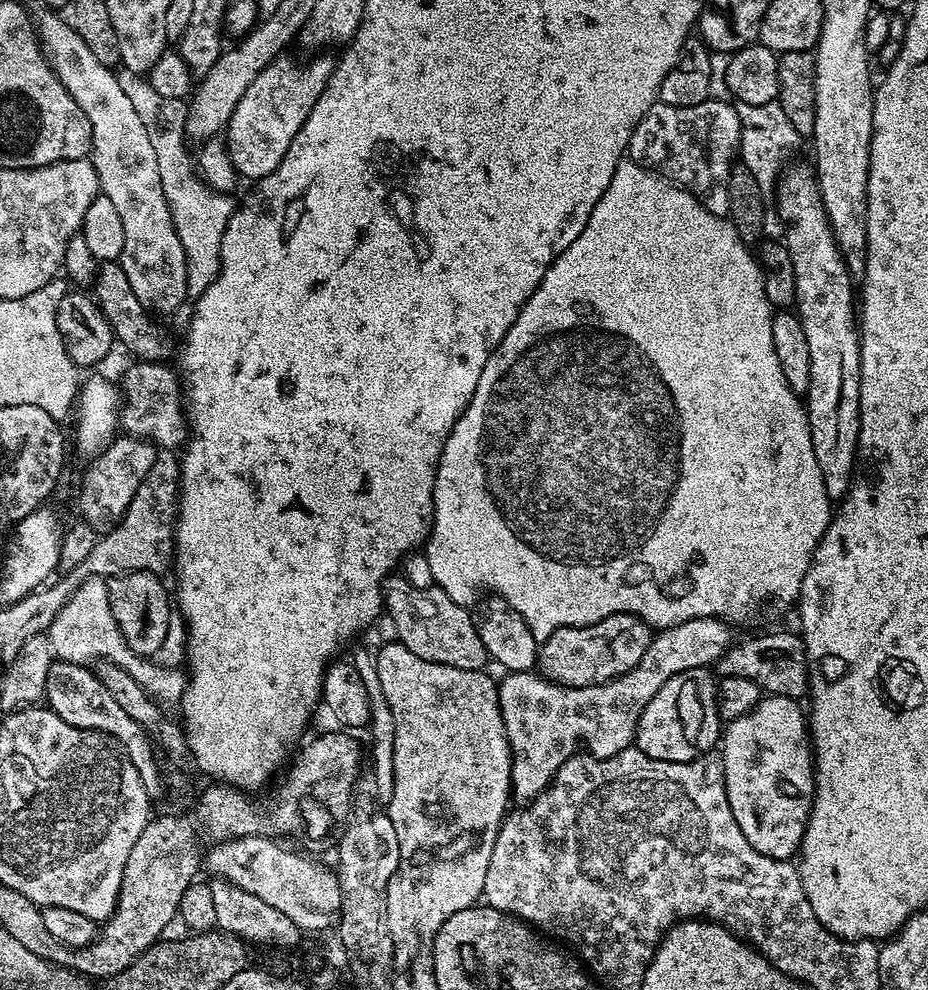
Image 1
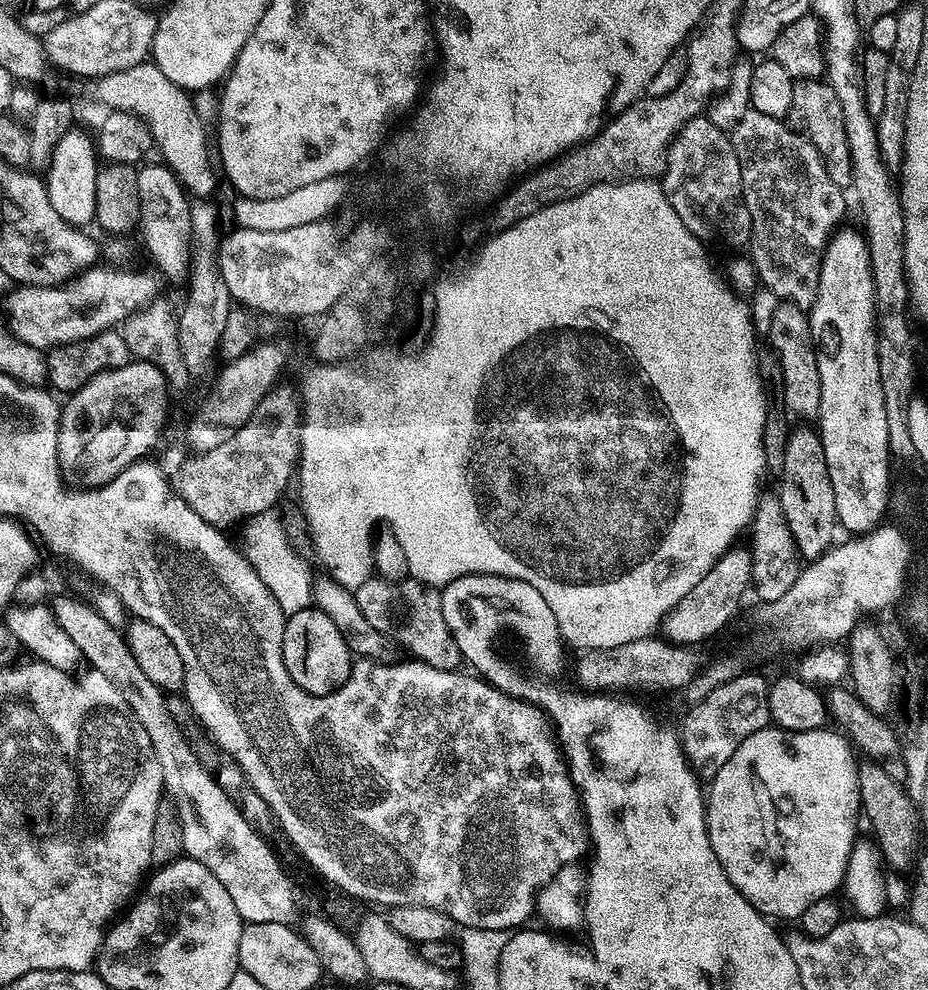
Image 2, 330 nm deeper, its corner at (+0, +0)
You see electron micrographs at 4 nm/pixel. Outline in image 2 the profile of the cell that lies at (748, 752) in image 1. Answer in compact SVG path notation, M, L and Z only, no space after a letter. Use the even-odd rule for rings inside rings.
M769 726L750 734L734 754L718 770L716 776L711 777L712 789L706 792L706 819L708 821L708 836L714 846L714 854L726 870L730 882L746 897L766 918L777 916L780 920L795 921L811 904L818 903L822 898L831 897L836 887L844 884L844 870L848 865L848 858L852 853L856 841L856 816L861 815L860 791L858 790L858 759L853 745L839 731L831 732L831 727L825 726L810 732L789 732L777 726Z

